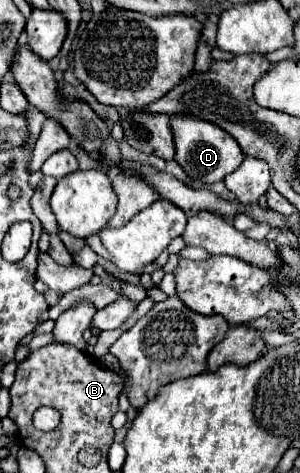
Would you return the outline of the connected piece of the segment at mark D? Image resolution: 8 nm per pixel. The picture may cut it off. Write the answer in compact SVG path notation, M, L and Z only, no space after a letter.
M171 117L171 131L177 145L175 161L185 169L191 179L197 179L201 183L223 181L223 177L233 173L245 159L237 141L227 131L211 125L209 121L199 121L199 117Z

